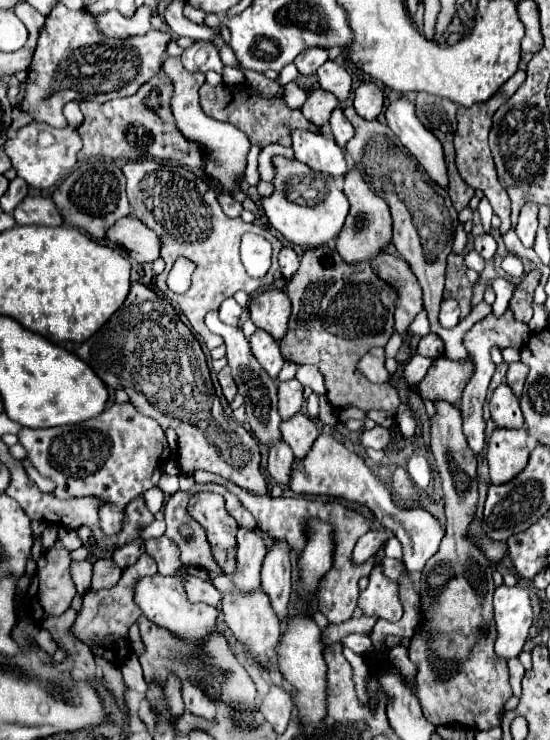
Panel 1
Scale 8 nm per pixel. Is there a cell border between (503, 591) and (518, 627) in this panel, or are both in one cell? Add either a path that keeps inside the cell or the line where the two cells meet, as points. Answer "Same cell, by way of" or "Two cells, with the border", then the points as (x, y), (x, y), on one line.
Same cell, by way of (509, 615)

